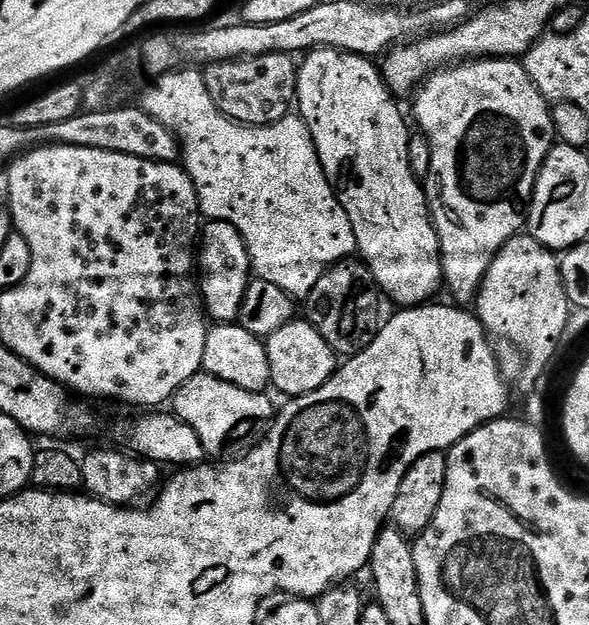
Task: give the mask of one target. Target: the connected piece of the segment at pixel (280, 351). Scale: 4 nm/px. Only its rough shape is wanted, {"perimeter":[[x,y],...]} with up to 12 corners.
{"perimeter":[[307,319],[267,337],[271,388],[318,391],[337,353]]}

